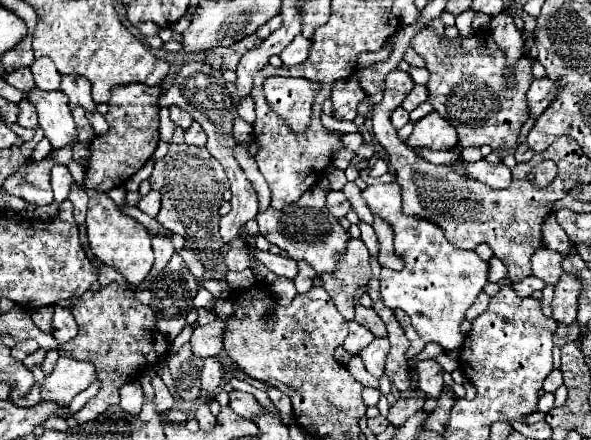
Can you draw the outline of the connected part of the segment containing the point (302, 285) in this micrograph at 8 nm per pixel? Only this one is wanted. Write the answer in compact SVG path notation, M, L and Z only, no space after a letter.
M300 260L298 268L300 270L298 270L298 276L294 278L294 284L296 284L296 290L302 294L302 292L308 292L314 286L316 272L312 272L312 266L306 260Z

